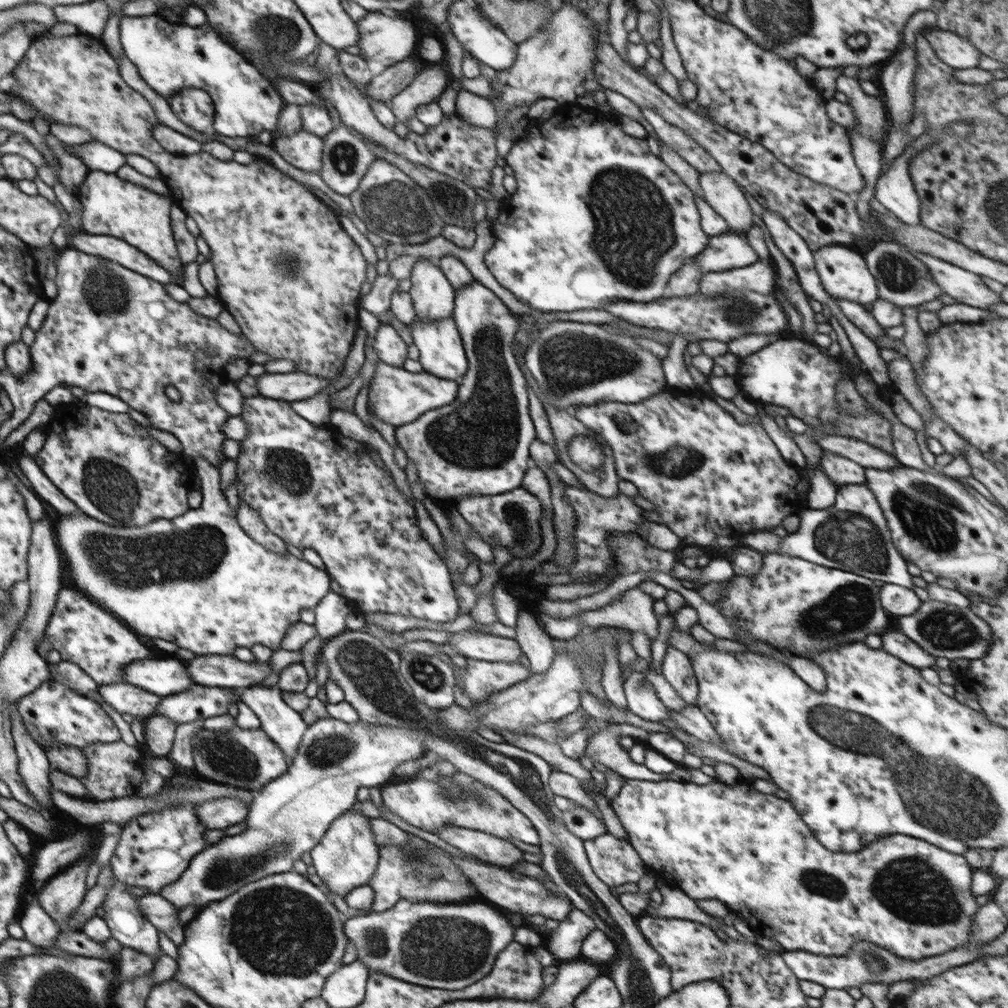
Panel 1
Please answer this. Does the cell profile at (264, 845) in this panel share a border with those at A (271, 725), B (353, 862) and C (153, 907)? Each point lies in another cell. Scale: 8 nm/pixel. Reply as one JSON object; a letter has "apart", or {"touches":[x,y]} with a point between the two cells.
{"A":{"touches":[298,745]},"B":{"touches":[329,827]},"C":{"touches":[169,901]}}

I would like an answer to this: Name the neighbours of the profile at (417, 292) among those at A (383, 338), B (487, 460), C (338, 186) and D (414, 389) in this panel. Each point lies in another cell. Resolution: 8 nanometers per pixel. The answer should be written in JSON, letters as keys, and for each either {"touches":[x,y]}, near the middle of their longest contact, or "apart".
{"A":"apart","B":{"touches":[454,302]},"C":"apart","D":"apart"}

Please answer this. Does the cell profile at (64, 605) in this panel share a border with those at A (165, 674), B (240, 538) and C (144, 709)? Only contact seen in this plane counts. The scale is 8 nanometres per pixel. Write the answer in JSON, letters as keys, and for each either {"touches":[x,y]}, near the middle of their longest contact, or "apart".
{"A":{"touches":[128,664]},"B":{"touches":[106,610]},"C":{"touches":[110,683]}}

